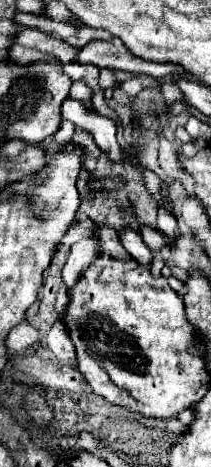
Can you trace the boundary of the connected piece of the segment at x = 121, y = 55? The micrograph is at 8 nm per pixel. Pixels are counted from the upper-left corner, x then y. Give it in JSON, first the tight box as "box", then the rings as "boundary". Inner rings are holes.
{"box":[77,37,185,77],"boundary":[[[113,37],[111,41],[91,41],[85,47],[77,49],[77,63],[87,65],[93,63],[99,69],[123,69],[131,73],[143,73],[151,77],[167,77],[173,73],[185,73],[179,65],[173,63],[157,63],[157,61],[145,61],[143,57],[137,57],[133,53],[127,53],[127,47],[121,39]]]}

